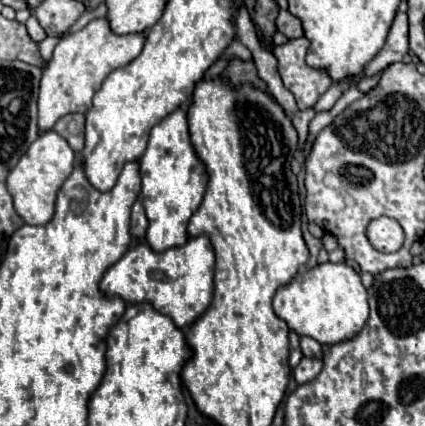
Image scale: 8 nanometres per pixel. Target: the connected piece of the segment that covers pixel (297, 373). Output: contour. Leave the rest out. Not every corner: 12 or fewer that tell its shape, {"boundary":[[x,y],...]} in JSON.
{"boundary":[[302,358],[294,368],[296,384],[314,380],[322,370],[322,360]]}

